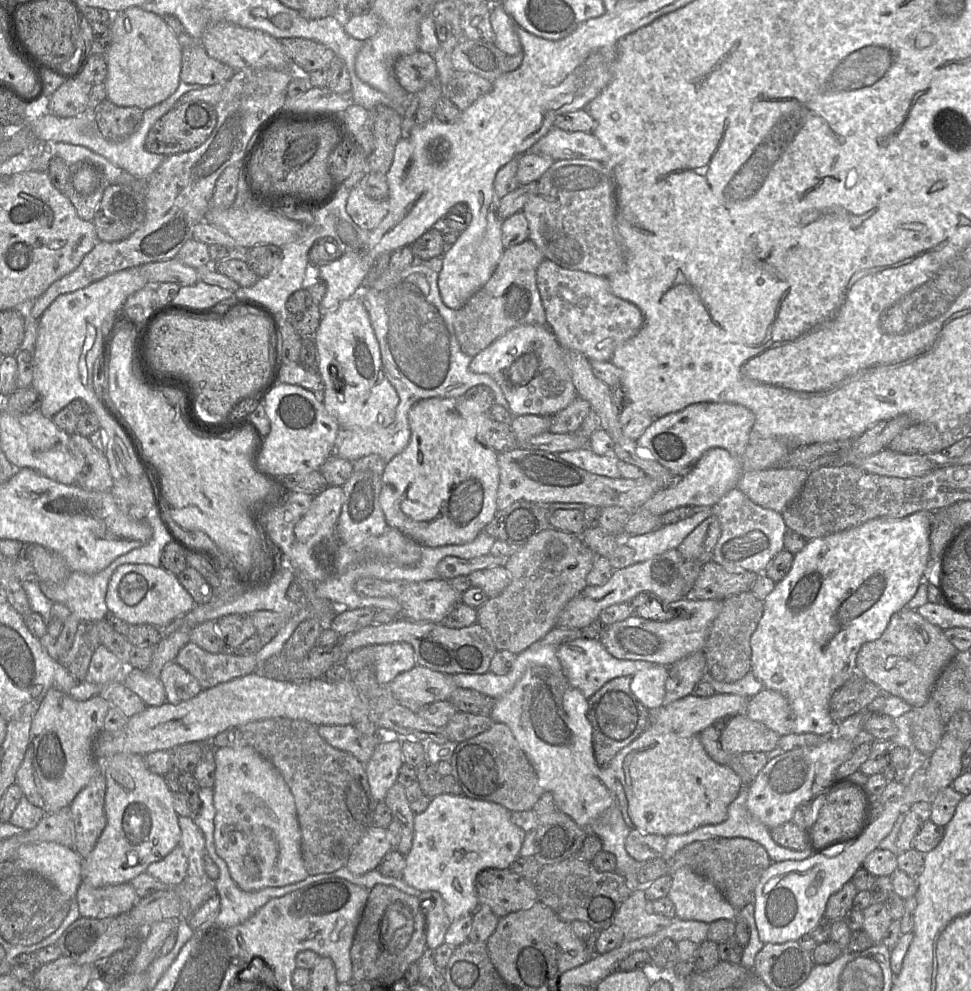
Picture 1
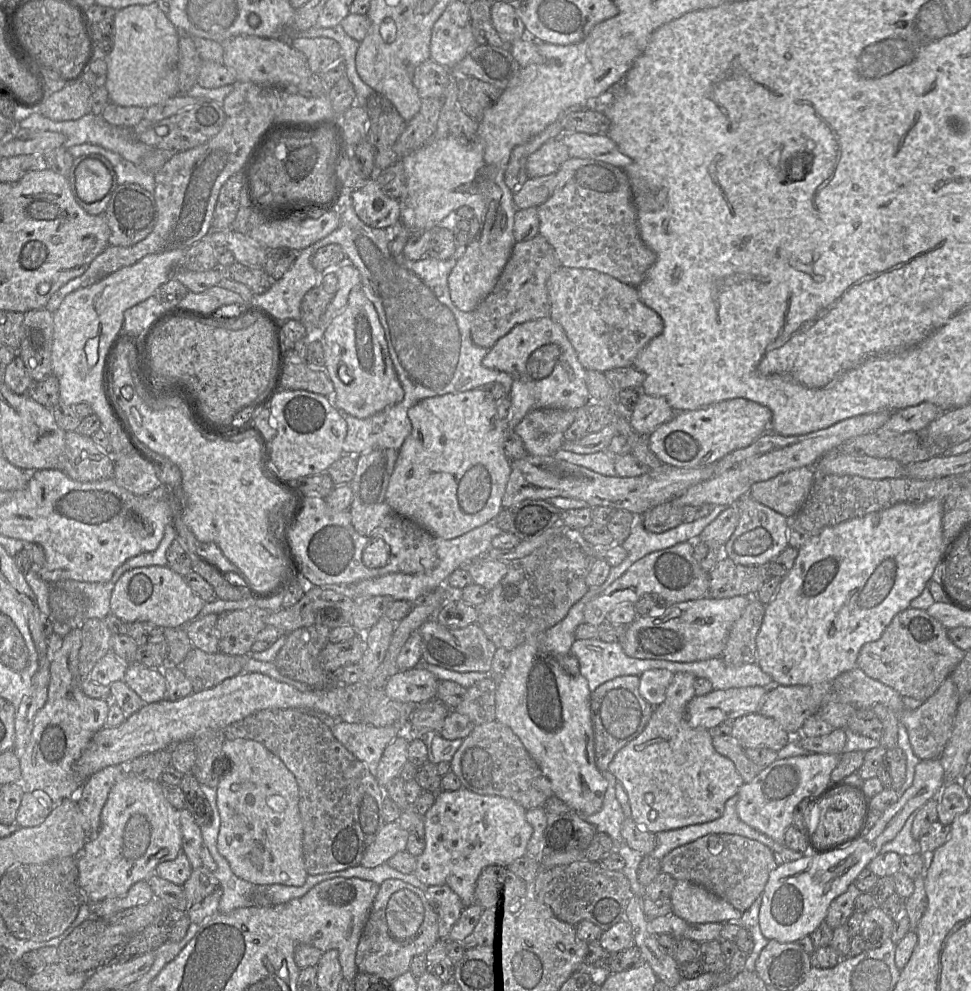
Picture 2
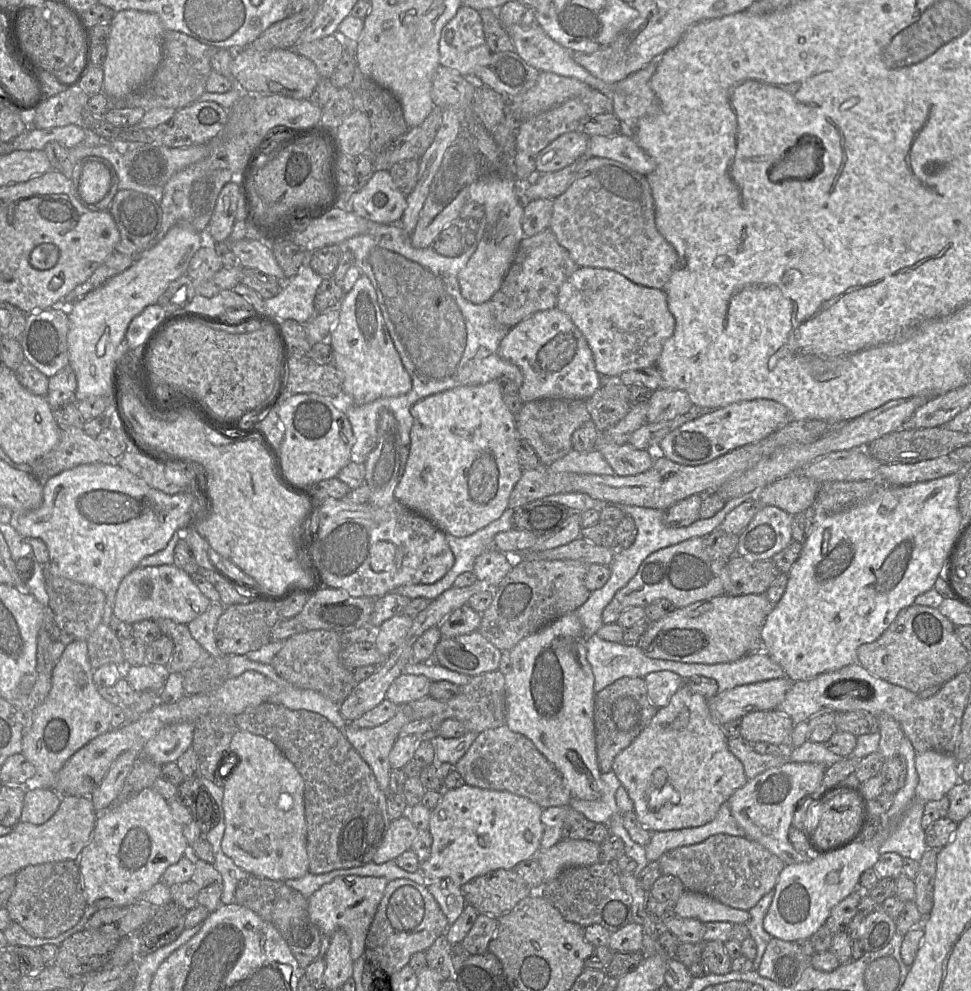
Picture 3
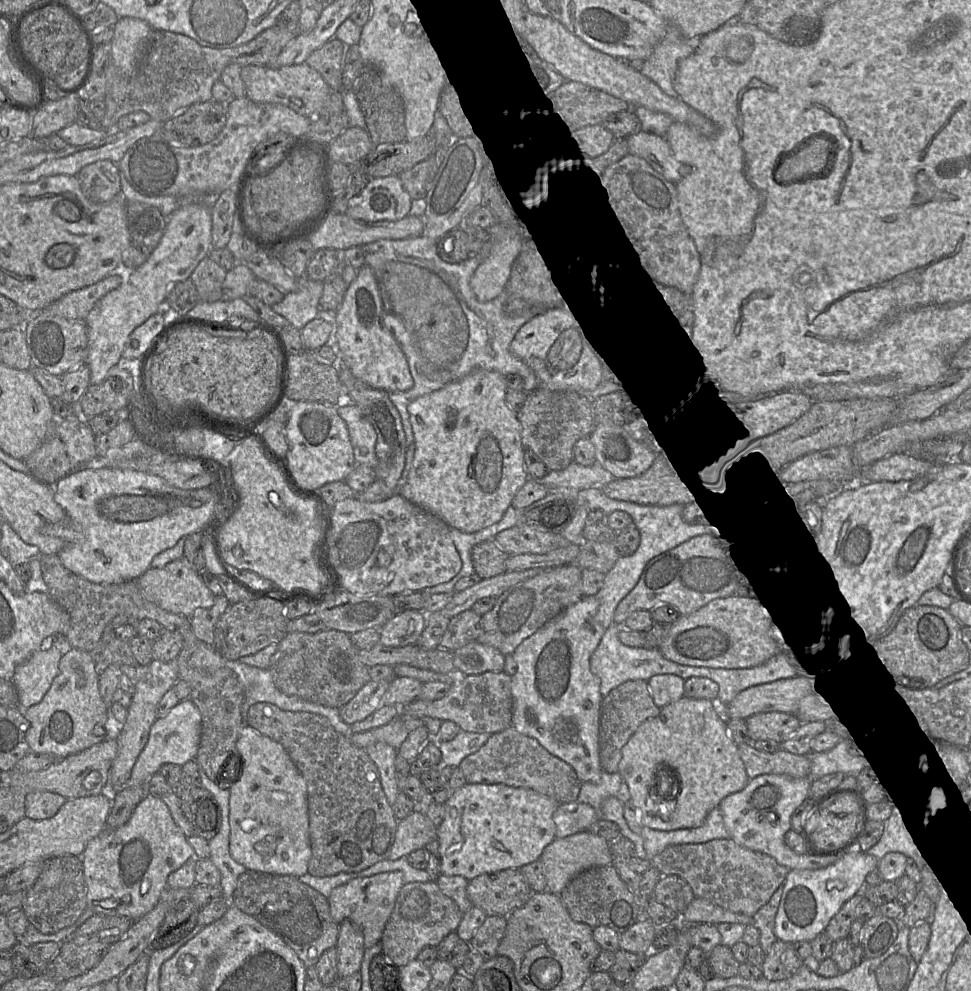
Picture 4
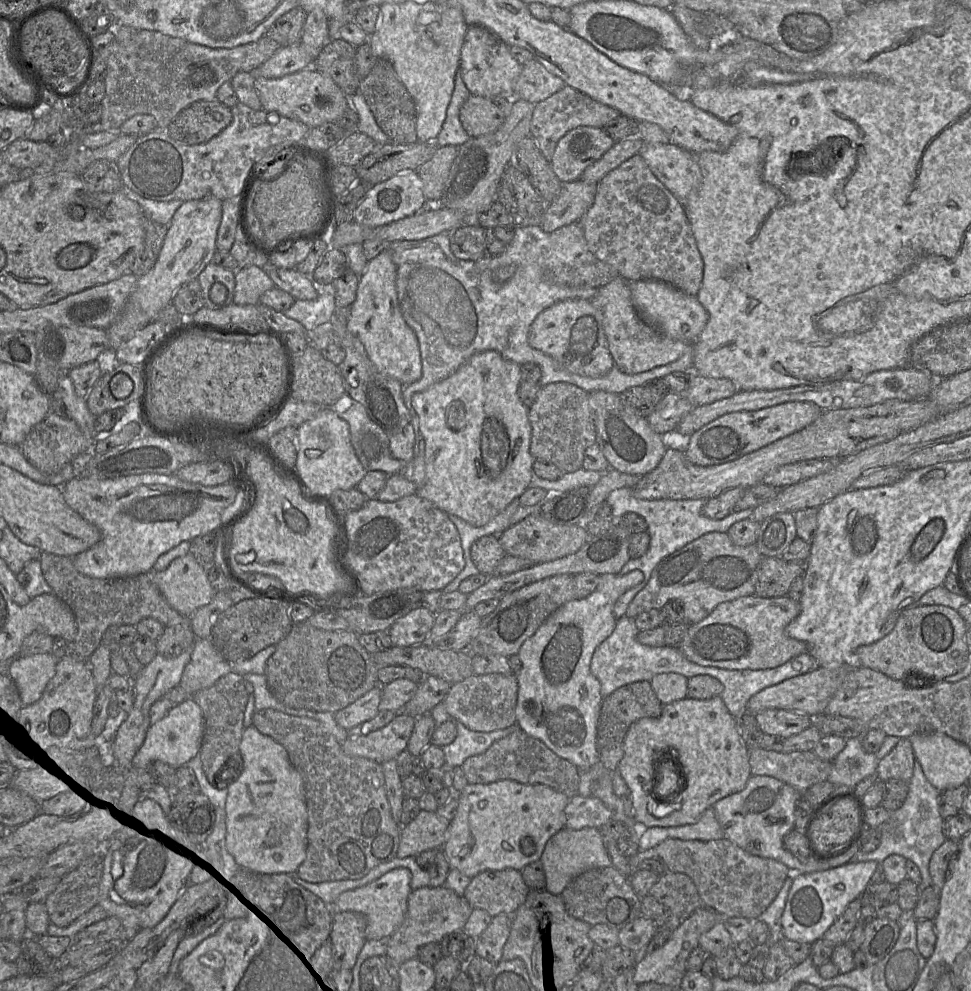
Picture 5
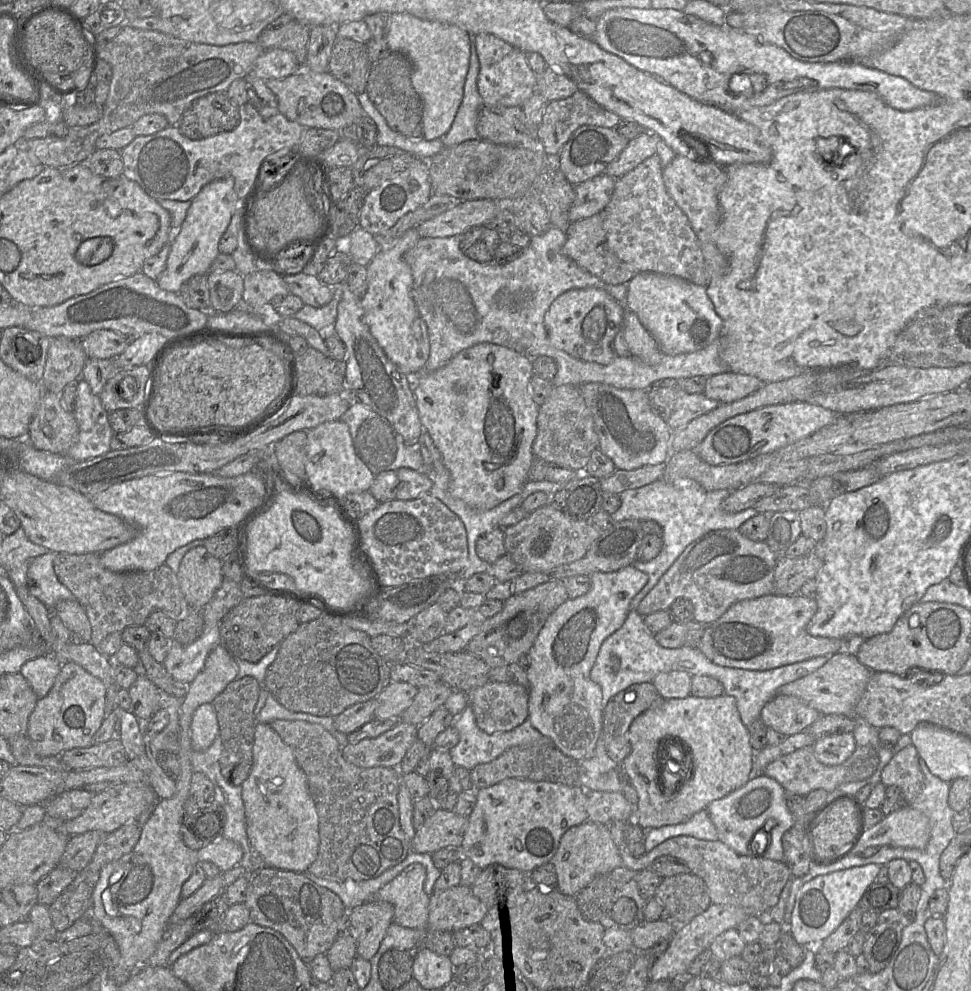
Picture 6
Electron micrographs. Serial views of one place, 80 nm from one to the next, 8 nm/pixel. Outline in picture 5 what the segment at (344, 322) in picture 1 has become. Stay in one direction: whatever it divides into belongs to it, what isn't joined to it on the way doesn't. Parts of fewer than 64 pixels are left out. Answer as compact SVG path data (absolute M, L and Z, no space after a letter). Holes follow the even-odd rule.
M383 251L368 261L360 276L356 298L349 307L347 328L363 343L369 359L381 373L397 379L403 385L409 385L421 377L422 363L417 336L403 318L398 303L395 281L396 266L389 251Z

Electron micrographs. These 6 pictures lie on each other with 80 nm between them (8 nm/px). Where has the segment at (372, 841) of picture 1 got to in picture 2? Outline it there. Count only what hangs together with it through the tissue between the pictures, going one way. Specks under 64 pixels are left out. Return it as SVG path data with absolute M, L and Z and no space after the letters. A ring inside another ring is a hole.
M397 821L386 823L375 840L366 848L360 866L374 868L385 864L396 853L405 851L408 836L408 831L403 829Z

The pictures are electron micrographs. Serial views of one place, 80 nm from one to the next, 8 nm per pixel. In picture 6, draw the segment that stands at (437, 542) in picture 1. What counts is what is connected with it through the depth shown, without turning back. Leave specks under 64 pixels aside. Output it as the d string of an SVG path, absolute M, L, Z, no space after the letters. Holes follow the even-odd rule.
M489 342L460 351L432 373L413 376L413 393L419 418L449 471L449 492L474 509L486 511L496 507L519 494L529 481L528 475L534 458L532 444L537 434L539 411L529 391L533 376L531 358Z

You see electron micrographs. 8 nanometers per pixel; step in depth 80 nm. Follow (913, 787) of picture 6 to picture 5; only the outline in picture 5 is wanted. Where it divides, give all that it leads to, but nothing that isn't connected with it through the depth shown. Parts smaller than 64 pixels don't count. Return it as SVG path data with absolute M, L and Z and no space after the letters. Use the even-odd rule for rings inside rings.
M900 738L894 748L879 760L877 776L881 781L899 779L909 783L914 768L915 756L908 738Z

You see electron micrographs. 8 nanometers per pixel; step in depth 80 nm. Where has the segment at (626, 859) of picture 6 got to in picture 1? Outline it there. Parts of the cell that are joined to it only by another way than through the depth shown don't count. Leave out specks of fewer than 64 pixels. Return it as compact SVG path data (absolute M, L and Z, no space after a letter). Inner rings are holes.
M716 837L694 841L677 851L666 862L670 875L680 868L689 868L707 877L736 910L741 910L748 903L754 902L755 888L772 863L762 845L742 837Z

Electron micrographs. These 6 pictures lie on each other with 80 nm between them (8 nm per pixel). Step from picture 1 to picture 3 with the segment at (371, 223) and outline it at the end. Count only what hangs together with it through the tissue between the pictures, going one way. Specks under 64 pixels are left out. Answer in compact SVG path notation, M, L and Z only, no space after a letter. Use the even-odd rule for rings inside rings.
M387 170L375 171L361 190L351 196L351 210L380 224L398 223L407 208L407 195L394 184Z

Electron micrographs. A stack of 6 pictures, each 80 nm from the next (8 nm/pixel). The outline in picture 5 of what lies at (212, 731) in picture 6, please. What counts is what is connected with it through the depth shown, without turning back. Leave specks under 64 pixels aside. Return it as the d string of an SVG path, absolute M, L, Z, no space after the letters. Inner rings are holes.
M188 697L175 705L164 718L151 725L143 746L133 758L132 765L138 769L151 769L156 761L164 761L174 767L183 767L199 754L204 731L202 709L192 697Z

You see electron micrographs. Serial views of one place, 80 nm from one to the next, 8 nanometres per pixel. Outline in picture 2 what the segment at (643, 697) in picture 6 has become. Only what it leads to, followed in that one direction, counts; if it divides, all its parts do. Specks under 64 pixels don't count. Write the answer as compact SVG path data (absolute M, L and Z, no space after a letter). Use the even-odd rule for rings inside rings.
M637 675L616 677L591 692L591 720L594 732L596 766L601 772L608 769L616 753L636 738L648 724L654 708L639 693Z

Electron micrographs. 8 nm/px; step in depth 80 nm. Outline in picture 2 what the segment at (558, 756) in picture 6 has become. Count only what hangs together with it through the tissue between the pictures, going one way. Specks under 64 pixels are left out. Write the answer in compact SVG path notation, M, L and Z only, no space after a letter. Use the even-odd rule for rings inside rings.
M497 720L477 725L463 739L461 746L450 761L450 765L451 771L459 778L462 787L481 795L494 795L512 799L526 810L543 808L547 799L554 795L549 779L543 774L518 736L508 726Z

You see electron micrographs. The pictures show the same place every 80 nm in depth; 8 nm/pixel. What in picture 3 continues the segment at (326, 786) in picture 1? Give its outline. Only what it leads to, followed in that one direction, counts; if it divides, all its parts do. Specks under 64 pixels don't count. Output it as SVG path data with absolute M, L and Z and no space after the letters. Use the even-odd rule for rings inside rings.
M270 702L251 707L236 716L236 725L240 731L260 735L273 742L294 764L304 780L308 873L324 874L372 862L391 823L387 811L388 793L381 790L373 771L346 739L343 732L320 714L307 710L290 710Z

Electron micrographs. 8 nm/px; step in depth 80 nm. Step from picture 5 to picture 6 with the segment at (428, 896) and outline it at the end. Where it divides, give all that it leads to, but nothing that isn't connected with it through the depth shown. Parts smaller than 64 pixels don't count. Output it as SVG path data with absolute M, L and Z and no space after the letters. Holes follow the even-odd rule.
M458 885L433 892L429 899L426 929L453 932L480 925L488 911L469 886Z

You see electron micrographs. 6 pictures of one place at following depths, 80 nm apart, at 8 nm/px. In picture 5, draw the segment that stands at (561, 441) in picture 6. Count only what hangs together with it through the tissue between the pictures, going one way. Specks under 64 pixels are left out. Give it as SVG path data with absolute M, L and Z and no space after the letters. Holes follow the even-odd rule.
M564 382L543 386L529 407L528 418L531 425L529 451L534 459L553 464L564 474L582 468L585 450L596 443L589 393Z

